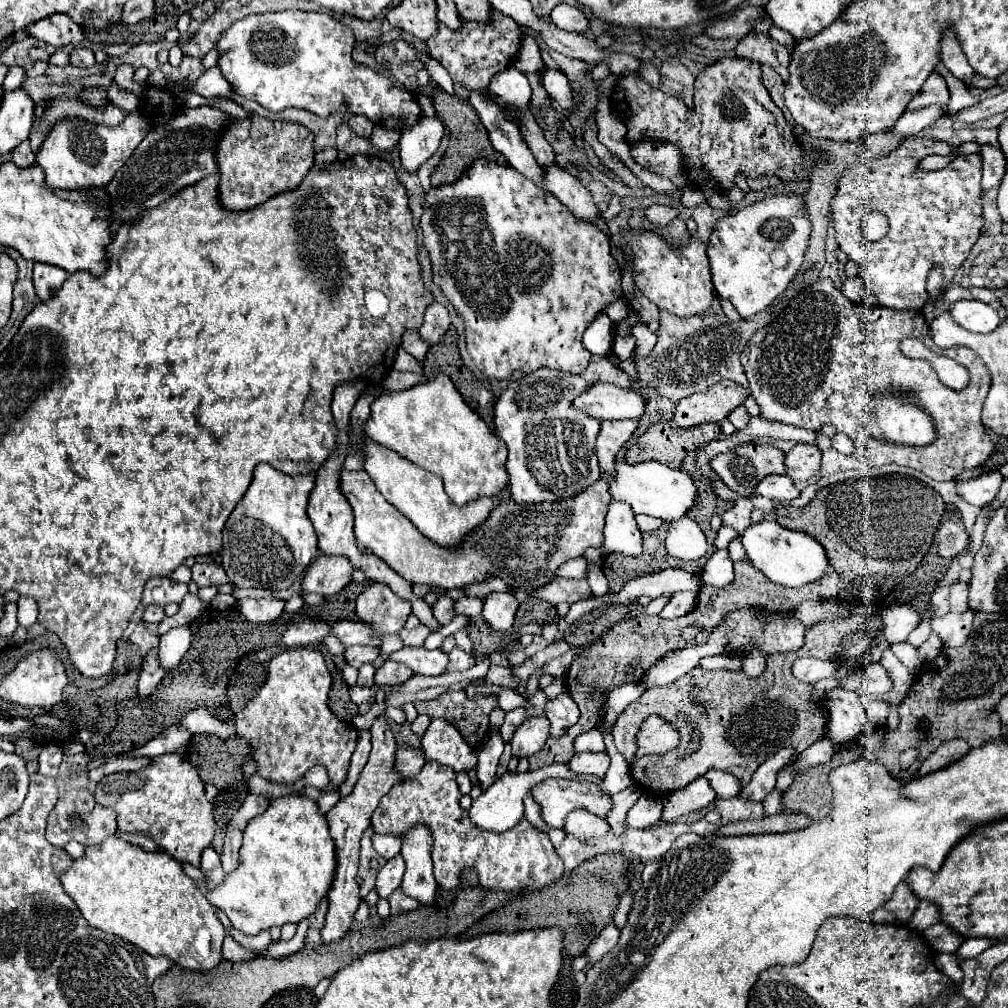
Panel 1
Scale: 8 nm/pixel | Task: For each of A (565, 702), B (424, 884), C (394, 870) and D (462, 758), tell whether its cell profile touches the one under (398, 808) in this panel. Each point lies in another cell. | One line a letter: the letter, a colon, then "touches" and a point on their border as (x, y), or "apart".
A: apart
B: touches (430, 849)
C: apart
D: touches (442, 765)

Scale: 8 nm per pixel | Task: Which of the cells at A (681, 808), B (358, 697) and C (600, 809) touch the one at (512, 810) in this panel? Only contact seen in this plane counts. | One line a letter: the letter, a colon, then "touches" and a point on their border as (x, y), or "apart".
A: apart
B: apart
C: touches (565, 778)

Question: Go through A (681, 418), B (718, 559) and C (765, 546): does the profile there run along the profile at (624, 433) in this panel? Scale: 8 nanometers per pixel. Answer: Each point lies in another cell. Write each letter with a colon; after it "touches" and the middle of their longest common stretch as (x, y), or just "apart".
A: apart
B: apart
C: apart

